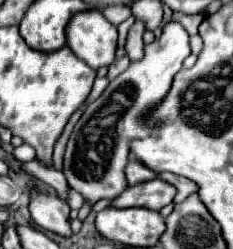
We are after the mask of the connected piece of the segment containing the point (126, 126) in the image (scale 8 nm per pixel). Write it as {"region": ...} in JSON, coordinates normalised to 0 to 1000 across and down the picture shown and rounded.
{"region":[[[730,84],[687,157],[627,181],[618,237],[558,253],[558,269],[506,301],[395,422],[369,430],[318,502],[275,614],[275,703],[292,743],[352,775],[369,807],[412,815],[421,799],[489,799],[541,759],[532,671],[549,655],[549,574],[567,558],[678,534],[627,502],[618,462],[721,373],[747,301],[773,285],[781,245],[807,221],[807,133],[781,100]]]}

